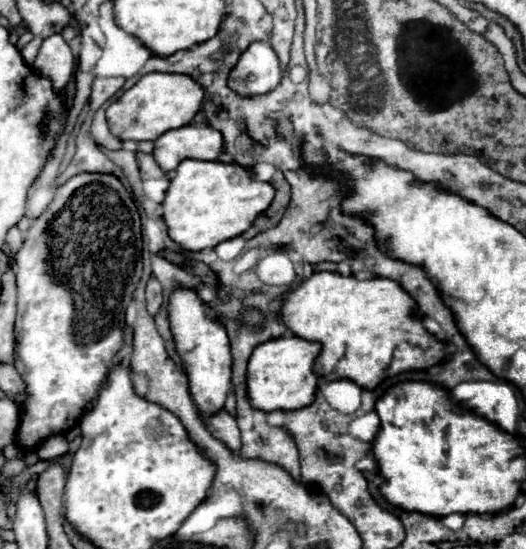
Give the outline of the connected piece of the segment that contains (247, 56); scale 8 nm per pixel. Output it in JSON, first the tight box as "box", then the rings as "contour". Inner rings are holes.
{"box":[228,42,280,96],"contour":[[[252,42],[230,70],[228,88],[238,96],[268,94],[280,84],[278,56],[266,42]]]}

